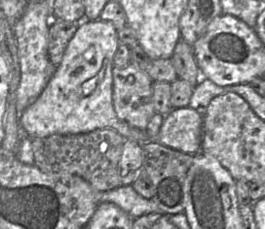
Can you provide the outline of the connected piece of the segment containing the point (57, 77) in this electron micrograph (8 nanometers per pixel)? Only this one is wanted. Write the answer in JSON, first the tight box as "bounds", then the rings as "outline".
{"bounds":[19,19,151,144],"outline":[[[83,19],[70,40],[61,63],[42,93],[31,103],[19,118],[20,126],[30,138],[47,137],[53,134],[80,134],[96,129],[110,128],[124,138],[140,144],[151,139],[147,131],[132,127],[118,118],[113,105],[113,60],[120,44],[115,26],[101,19]]]}

